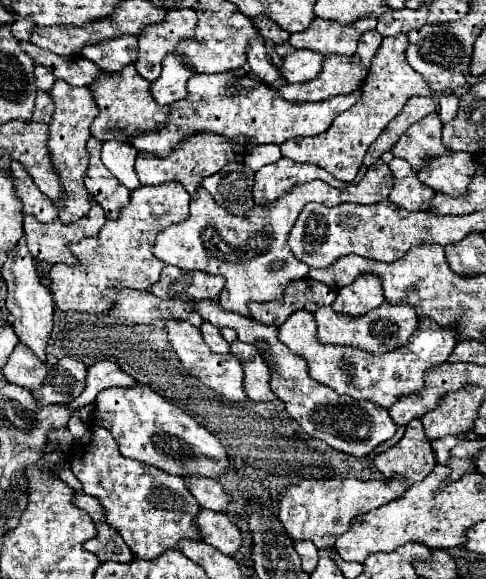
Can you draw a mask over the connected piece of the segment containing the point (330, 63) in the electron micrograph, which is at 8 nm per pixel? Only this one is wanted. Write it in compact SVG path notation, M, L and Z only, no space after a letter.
M368 31L366 35L362 35L362 41L358 41L358 51L354 53L352 61L350 57L342 57L342 55L330 55L326 57L322 75L318 75L318 79L314 81L304 81L304 83L286 83L284 87L278 89L278 93L288 101L288 103L314 103L314 101L324 101L328 97L334 95L346 95L350 91L354 91L358 85L364 83L366 75L368 75L368 63L374 57L376 49L382 43L382 35L378 31Z

